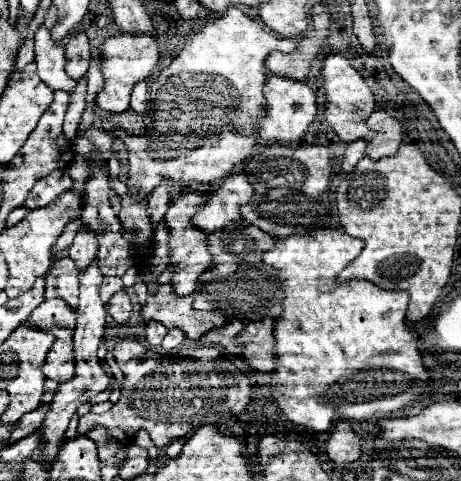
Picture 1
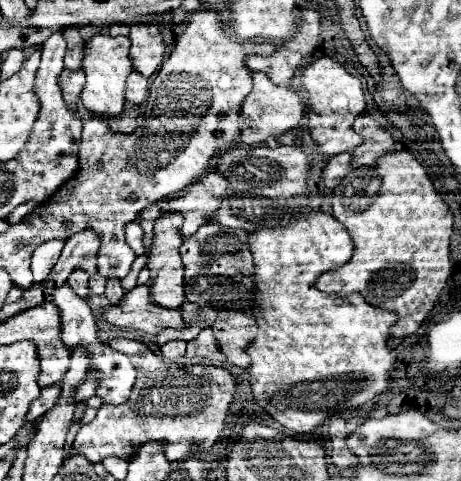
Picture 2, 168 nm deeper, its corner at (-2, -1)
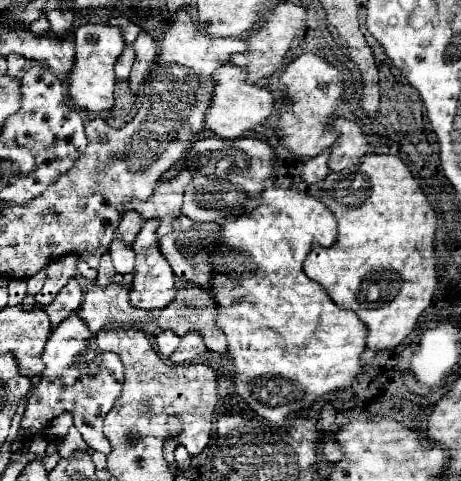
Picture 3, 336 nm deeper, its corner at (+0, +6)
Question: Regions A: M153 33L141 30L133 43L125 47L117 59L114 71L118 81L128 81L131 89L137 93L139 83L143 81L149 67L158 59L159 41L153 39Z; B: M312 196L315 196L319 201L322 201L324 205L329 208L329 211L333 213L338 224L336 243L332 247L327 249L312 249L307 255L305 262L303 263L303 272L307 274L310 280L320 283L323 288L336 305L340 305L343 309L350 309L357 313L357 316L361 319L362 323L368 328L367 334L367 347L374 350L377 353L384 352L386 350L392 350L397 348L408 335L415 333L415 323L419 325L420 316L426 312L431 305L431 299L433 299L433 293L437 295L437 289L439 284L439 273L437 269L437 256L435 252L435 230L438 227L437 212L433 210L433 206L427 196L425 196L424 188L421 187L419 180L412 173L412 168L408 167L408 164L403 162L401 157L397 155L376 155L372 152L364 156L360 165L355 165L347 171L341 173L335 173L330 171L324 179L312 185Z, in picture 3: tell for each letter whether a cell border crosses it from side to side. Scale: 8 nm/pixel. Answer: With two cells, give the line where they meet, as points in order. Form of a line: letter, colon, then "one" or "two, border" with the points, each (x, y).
A: two, border (129, 46), (133, 50), (133, 61), (128, 80)
B: one

